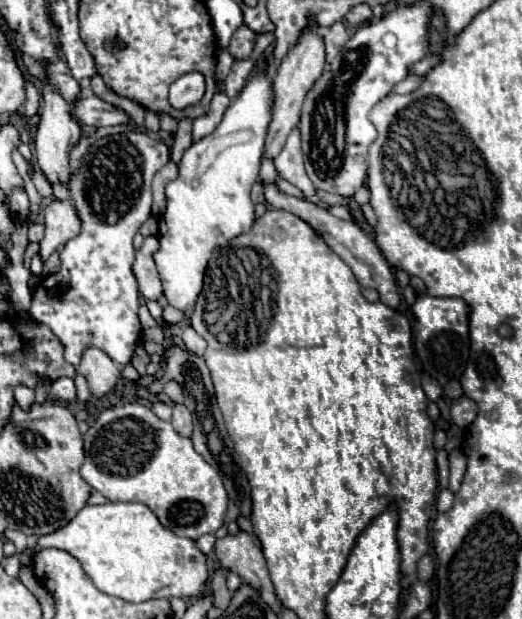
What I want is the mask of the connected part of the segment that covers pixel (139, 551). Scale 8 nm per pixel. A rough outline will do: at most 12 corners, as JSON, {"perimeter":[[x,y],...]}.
{"perimeter":[[144,503],[86,505],[36,549],[106,595],[202,593],[206,557]]}

